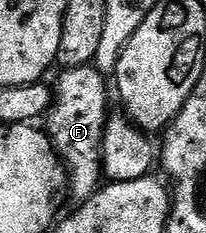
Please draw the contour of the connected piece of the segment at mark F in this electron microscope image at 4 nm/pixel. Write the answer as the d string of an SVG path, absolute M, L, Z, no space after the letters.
M91 64L78 66L77 69L64 69L60 74L61 77L57 79L56 85L54 84L54 96L52 98L52 108L48 110L46 114L46 132L48 137L52 140L52 146L56 148L56 154L59 155L61 161L64 162L64 168L68 170L68 184L70 186L70 193L77 197L77 202L83 203L96 194L96 190L101 188L102 185L102 150L104 147L104 128L108 126L108 118L110 116L110 110L108 110L108 89L110 93L110 85L106 82L105 74L99 73Z

